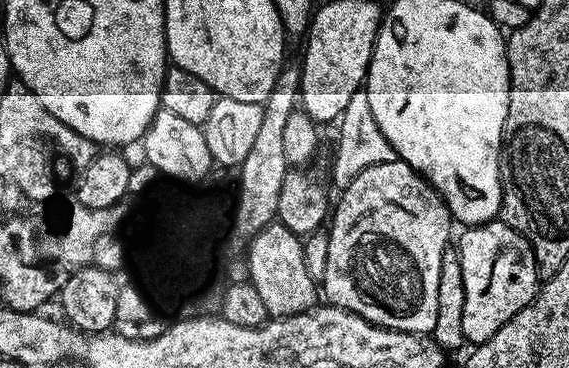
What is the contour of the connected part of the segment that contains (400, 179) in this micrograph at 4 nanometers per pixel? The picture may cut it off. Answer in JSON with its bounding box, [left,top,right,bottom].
[323,160,455,335]

